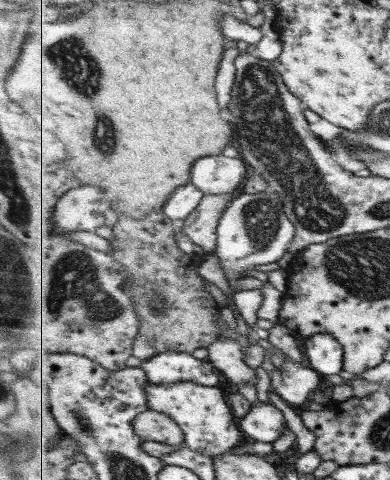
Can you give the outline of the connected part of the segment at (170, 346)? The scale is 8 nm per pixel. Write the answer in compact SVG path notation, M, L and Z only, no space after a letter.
M151 211L142 219L129 216L127 213L118 215L118 221L114 224L112 232L113 240L110 240L112 249L108 252L126 272L128 281L124 288L132 294L136 313L139 315L142 328L138 338L134 342L133 356L144 360L152 359L155 355L164 352L195 352L197 348L208 349L220 338L222 328L218 325L220 318L215 296L209 292L207 280L199 276L196 268L203 262L201 255L186 254L177 246L175 232L177 224L163 211Z

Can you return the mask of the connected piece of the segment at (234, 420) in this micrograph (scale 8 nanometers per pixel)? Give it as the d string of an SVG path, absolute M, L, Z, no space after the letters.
M149 380L146 384L146 395L149 397L151 410L168 414L179 424L186 437L182 447L189 448L194 454L214 459L237 448L237 444L243 440L238 417L225 402L223 392L217 387L191 381L155 384Z

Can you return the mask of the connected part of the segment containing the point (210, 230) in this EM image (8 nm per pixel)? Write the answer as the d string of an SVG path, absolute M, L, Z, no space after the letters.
M231 193L206 194L184 221L182 234L202 247L205 253L214 253L218 248L217 232L221 217L235 196Z

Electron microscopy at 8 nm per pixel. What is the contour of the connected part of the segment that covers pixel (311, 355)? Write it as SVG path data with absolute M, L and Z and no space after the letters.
M329 333L306 338L306 362L325 377L339 374L344 368L344 346Z

